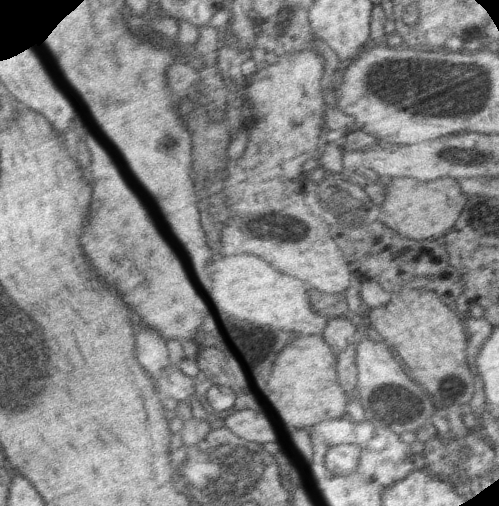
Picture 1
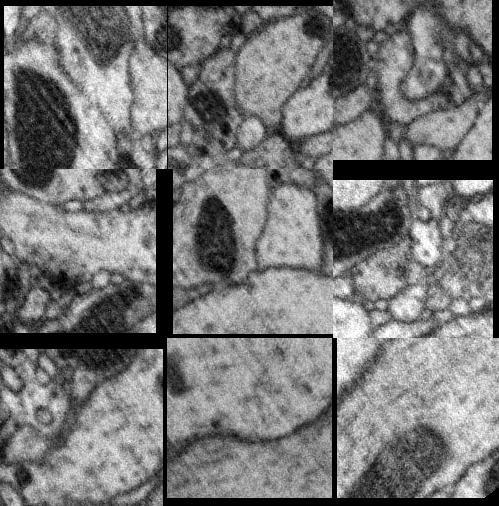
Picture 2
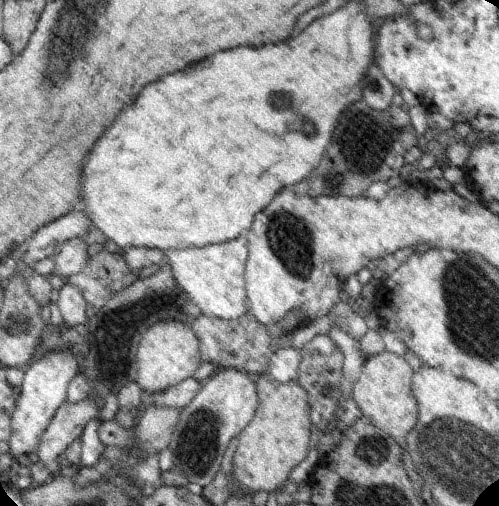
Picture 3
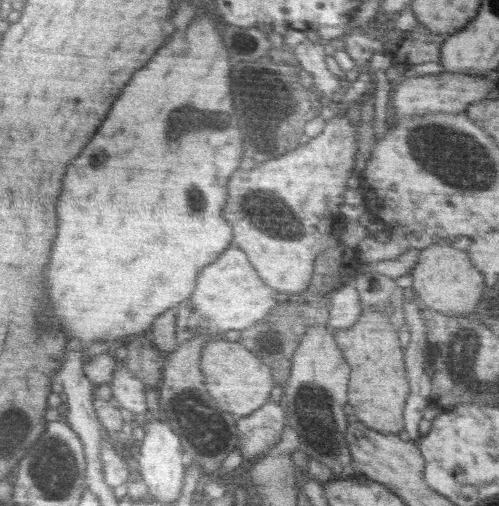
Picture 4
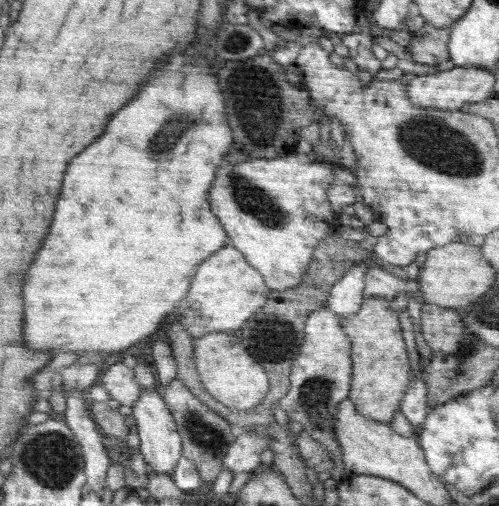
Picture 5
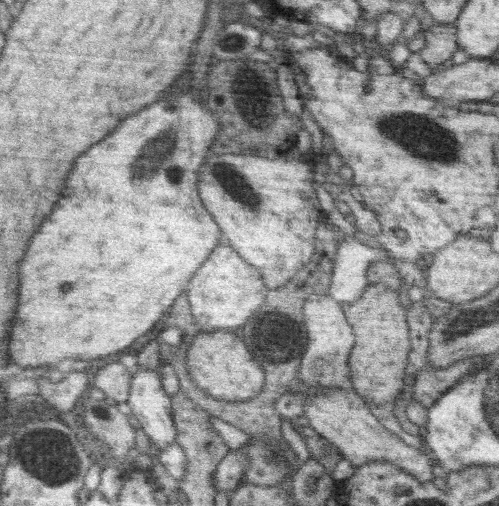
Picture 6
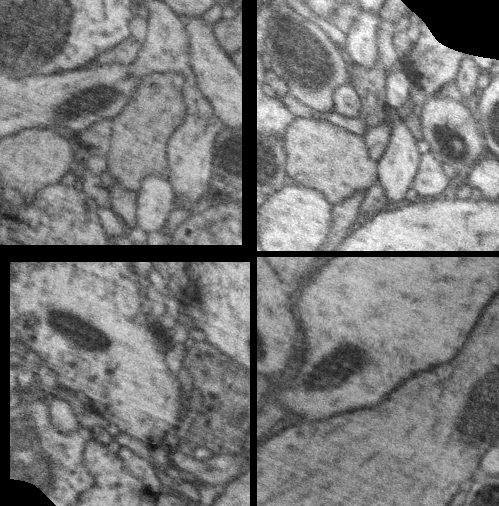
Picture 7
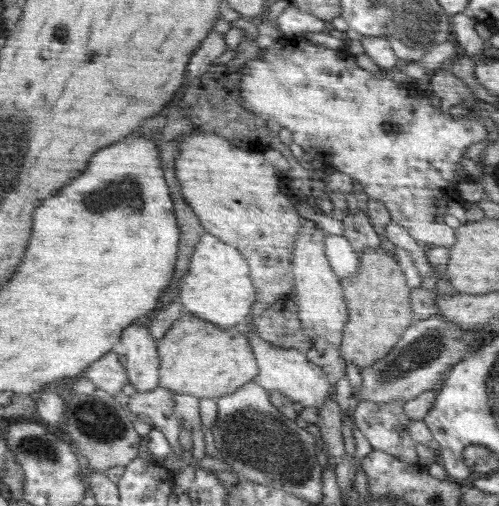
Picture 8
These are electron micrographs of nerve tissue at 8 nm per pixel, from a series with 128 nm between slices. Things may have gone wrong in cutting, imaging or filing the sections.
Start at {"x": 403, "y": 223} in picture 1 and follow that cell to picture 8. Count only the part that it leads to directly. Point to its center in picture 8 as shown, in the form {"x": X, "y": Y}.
{"x": 485, "y": 260}

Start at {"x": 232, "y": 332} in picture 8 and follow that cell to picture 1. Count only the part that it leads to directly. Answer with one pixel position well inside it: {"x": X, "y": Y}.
{"x": 304, "y": 381}

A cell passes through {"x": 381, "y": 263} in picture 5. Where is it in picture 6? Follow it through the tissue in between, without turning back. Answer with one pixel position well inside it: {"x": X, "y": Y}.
{"x": 349, "y": 281}

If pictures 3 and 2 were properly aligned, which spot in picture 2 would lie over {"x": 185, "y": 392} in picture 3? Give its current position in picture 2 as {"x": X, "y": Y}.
{"x": 335, "y": 123}

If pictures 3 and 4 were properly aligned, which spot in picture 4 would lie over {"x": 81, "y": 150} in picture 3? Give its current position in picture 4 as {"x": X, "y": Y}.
{"x": 53, "y": 269}

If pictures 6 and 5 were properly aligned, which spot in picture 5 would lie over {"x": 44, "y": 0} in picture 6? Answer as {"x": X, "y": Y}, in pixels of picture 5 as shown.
{"x": 44, "y": 0}

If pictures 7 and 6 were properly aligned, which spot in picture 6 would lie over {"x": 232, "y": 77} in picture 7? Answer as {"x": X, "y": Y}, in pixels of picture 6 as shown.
{"x": 313, "y": 408}

